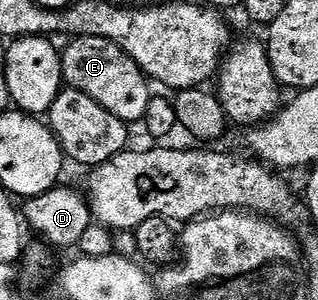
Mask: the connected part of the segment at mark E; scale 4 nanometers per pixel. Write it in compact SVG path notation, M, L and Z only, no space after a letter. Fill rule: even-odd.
M80 35L68 43L71 44L67 48L64 46L61 51L64 84L72 91L93 97L97 105L109 109L109 113L123 123L142 124L147 118L149 101L153 98L152 84L143 70L117 44L105 37Z

